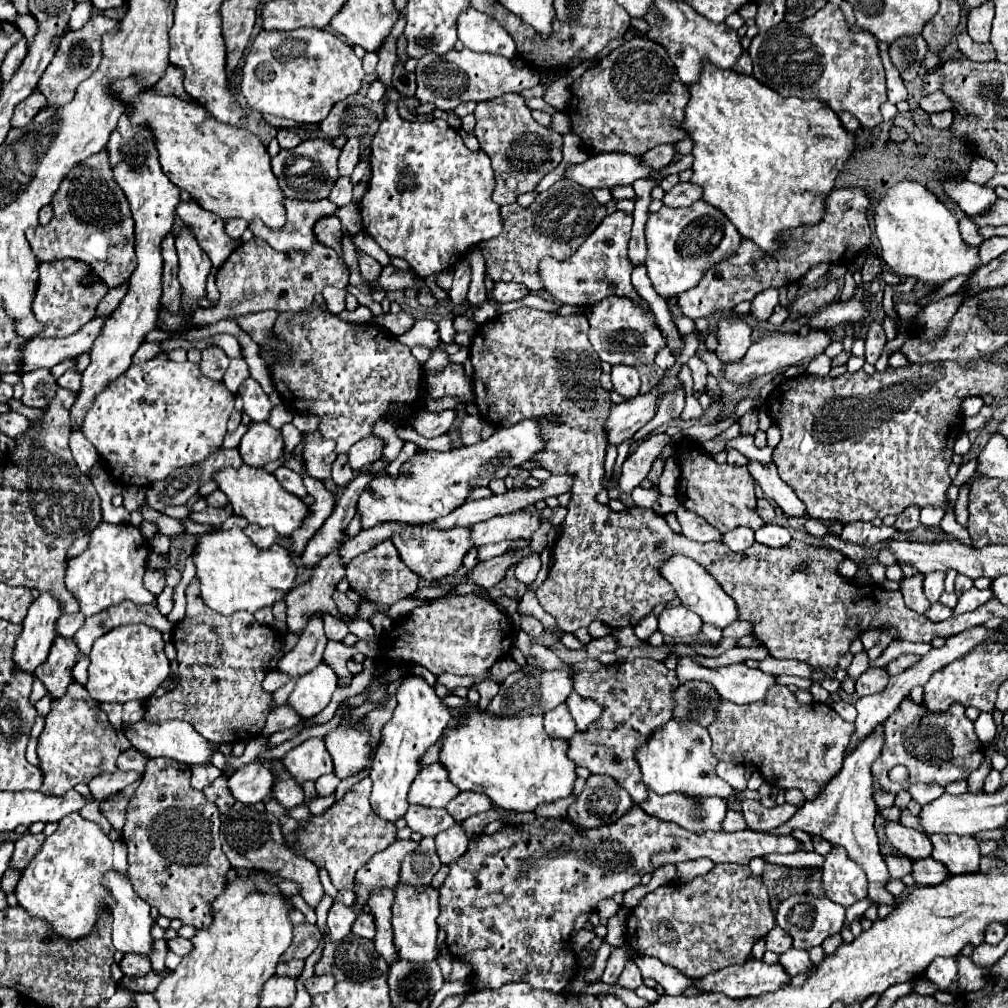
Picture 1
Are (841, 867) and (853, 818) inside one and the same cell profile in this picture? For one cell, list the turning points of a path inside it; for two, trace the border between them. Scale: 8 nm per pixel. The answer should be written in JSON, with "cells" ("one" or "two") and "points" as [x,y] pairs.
{"cells":"two","points":[[833,847],[844,849],[850,861],[855,862],[856,865],[863,869],[869,881],[868,897]]}

